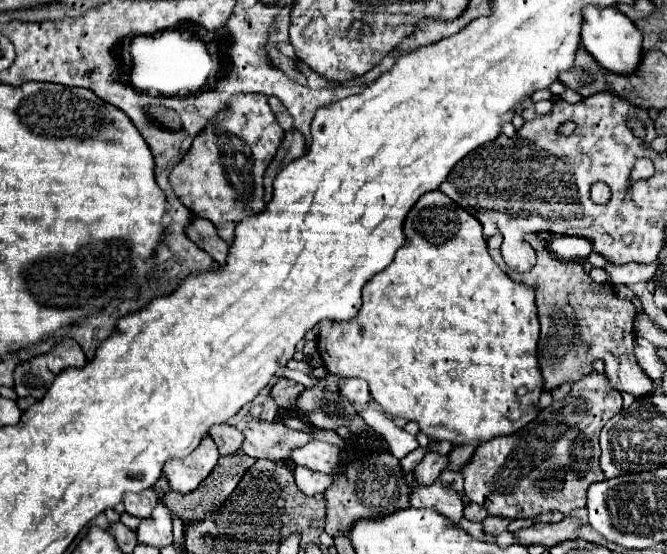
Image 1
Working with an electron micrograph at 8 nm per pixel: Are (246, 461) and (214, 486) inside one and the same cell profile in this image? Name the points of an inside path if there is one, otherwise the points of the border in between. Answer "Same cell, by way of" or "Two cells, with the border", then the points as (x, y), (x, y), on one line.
Same cell, by way of (228, 471)

